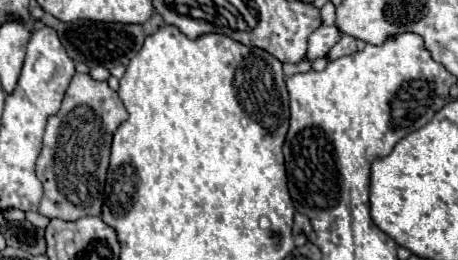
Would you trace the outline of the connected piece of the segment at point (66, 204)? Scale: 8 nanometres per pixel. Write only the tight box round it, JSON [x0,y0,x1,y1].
[37,72,127,220]

